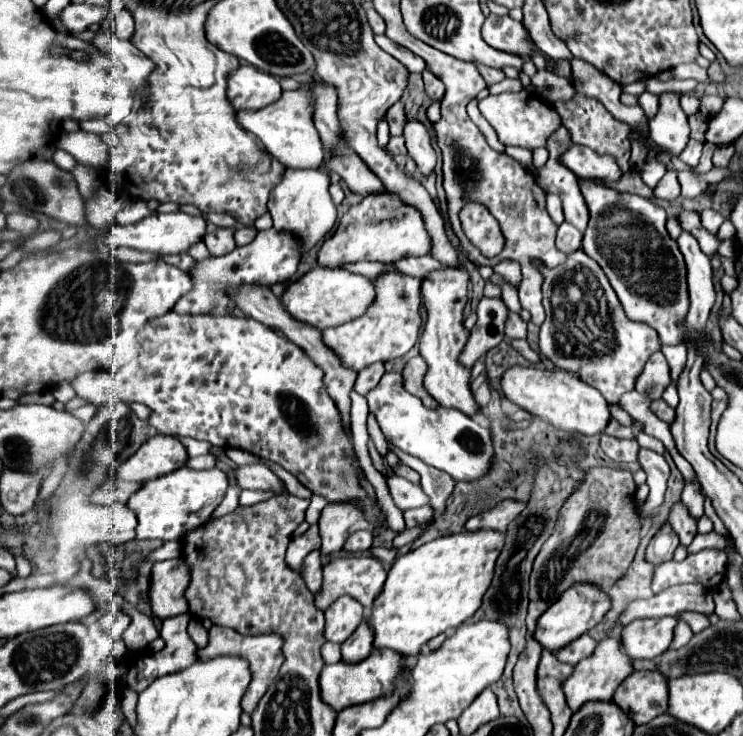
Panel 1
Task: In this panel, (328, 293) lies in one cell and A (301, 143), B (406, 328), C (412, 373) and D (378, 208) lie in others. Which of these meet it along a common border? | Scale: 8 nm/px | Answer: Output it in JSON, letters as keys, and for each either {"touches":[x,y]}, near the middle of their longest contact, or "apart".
{"A":"apart","B":{"touches":[361,314]},"C":"apart","D":{"touches":[330,267]}}

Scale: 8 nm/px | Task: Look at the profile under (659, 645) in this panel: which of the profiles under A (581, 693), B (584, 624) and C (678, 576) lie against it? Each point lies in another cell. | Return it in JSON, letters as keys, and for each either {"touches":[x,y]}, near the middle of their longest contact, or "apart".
{"A":{"touches":[622,647]},"B":"apart","C":"apart"}

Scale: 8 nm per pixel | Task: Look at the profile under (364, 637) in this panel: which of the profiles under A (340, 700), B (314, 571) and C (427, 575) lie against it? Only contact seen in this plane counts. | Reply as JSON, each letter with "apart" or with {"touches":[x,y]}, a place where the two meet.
{"A":{"touches":[358,661]},"B":"apart","C":{"touches":[371,631]}}

